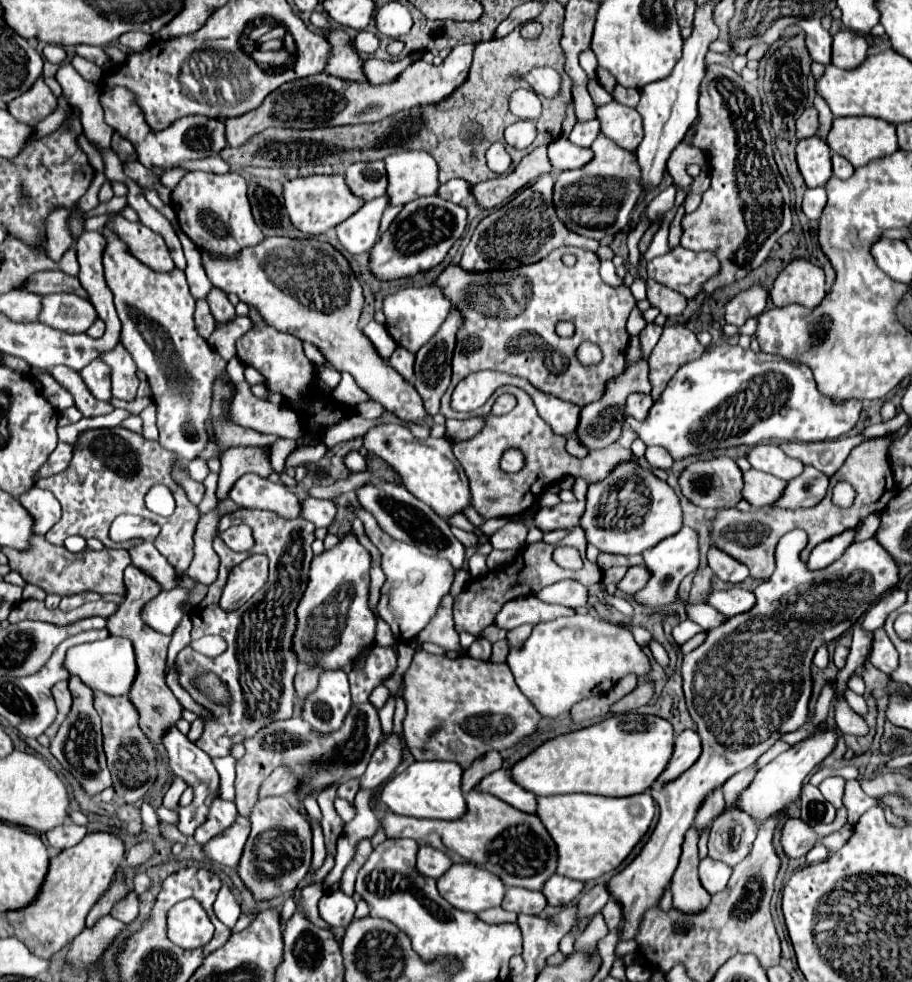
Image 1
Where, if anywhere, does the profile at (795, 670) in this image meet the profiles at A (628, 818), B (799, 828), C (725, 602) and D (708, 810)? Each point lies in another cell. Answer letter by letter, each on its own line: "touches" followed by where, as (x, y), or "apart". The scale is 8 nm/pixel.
A: touches (653, 800)
B: apart
C: touches (746, 609)
D: touches (702, 802)

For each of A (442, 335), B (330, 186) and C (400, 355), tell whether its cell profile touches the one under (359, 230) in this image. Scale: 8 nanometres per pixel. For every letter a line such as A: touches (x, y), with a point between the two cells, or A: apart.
A: apart
B: touches (349, 215)
C: apart

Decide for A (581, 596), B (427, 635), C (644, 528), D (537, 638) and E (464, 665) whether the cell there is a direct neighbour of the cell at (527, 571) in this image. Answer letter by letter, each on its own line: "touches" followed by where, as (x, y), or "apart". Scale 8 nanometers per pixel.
A: touches (563, 579)
B: touches (453, 619)
C: touches (584, 533)
D: apart
E: apart

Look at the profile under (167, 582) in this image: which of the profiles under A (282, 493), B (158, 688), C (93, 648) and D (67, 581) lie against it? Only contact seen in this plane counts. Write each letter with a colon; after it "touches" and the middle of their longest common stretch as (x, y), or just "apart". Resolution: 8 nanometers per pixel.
A: apart
B: touches (147, 575)
C: apart
D: touches (130, 557)

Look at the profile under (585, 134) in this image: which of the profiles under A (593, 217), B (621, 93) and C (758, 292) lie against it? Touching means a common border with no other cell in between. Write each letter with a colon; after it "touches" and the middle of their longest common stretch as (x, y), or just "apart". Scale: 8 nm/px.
A: touches (593, 140)
B: apart
C: apart

